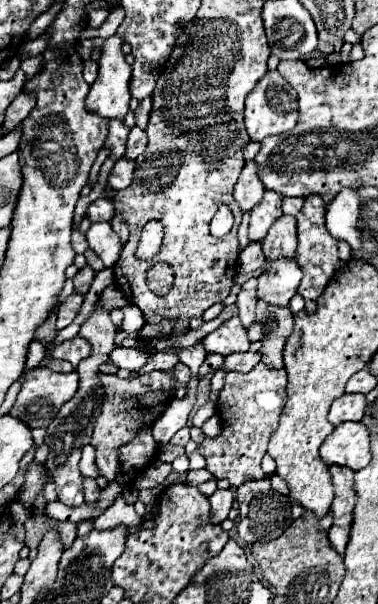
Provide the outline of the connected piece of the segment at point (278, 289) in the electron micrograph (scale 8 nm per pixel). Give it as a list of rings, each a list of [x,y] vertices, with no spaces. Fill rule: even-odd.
[[[268,260],[268,272],[258,278],[258,300],[272,306],[288,306],[302,280],[302,270],[296,260]]]

